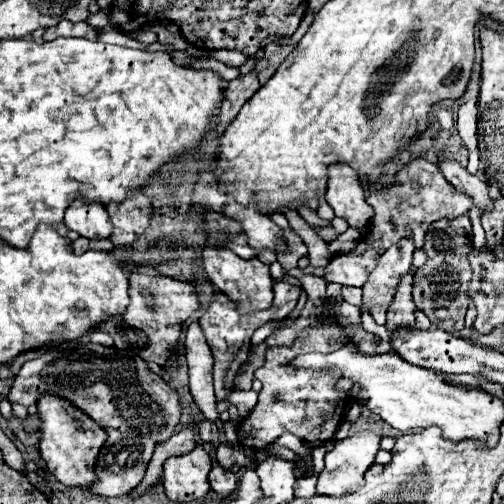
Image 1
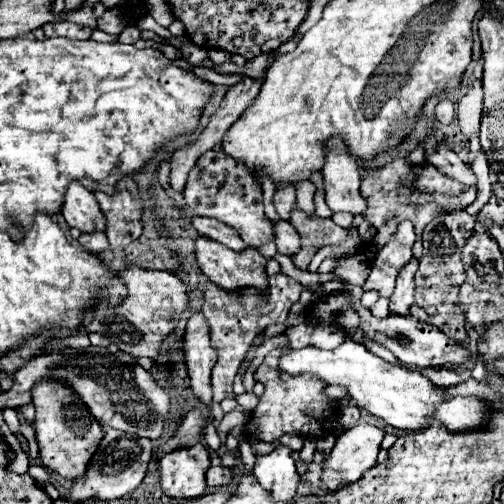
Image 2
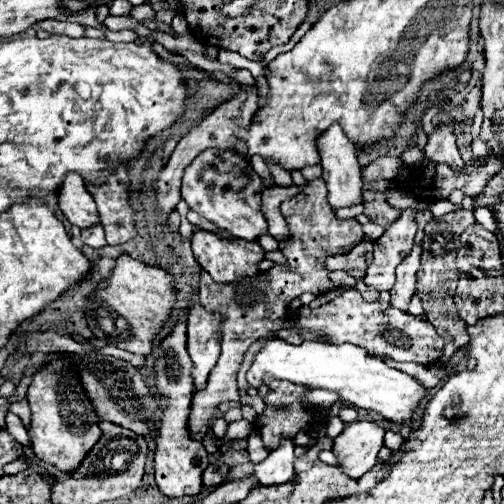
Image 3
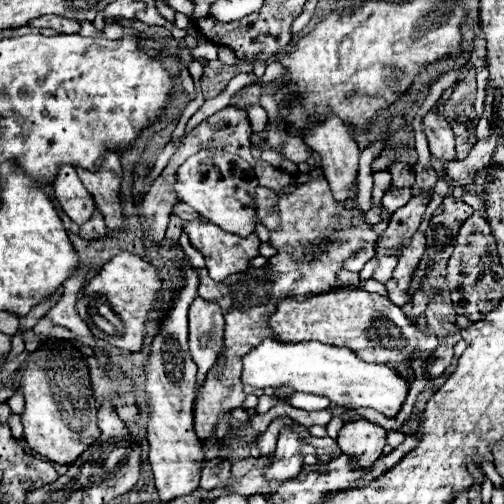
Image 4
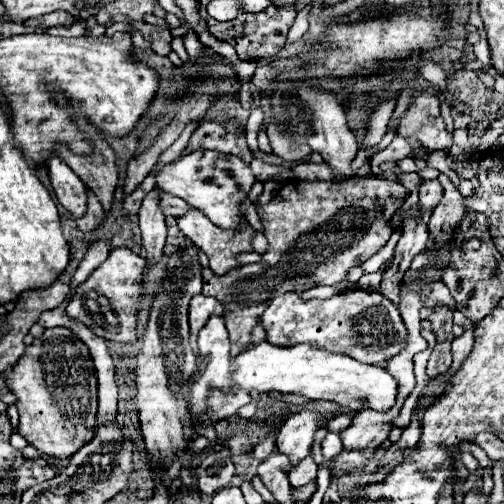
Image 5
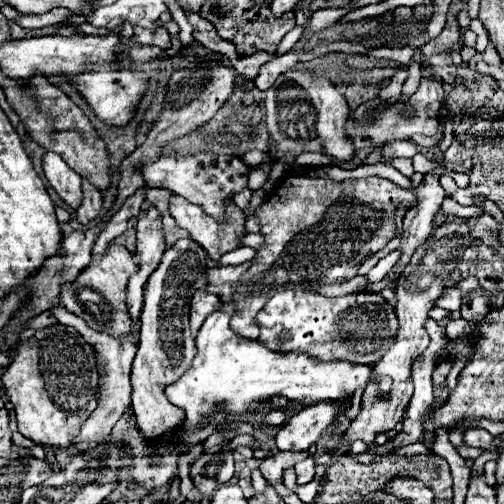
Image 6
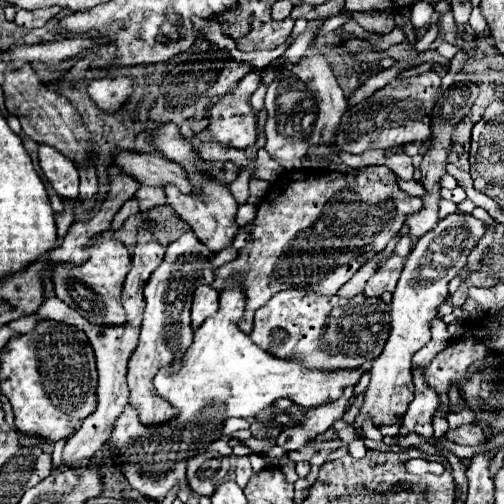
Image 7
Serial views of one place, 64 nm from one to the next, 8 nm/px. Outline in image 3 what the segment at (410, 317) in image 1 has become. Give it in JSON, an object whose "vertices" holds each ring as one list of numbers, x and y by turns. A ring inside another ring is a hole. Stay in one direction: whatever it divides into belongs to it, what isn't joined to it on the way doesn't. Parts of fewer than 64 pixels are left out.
{"vertices":[[414,244,412,252,402,260,402,264,396,268,396,284,390,290,390,304,408,310,408,302,416,290,416,272,420,268,420,256,422,256,422,246]]}

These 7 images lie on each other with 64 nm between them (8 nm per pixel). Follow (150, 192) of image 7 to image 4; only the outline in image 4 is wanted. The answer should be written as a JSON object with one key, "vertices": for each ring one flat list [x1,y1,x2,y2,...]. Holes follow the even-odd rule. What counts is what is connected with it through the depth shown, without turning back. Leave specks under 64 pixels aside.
{"vertices":[[178,200,174,206,172,206,172,214,174,216,178,216,178,218,182,218,182,220,194,220,194,218,200,218,200,214,196,214,186,202,182,202,182,200]]}

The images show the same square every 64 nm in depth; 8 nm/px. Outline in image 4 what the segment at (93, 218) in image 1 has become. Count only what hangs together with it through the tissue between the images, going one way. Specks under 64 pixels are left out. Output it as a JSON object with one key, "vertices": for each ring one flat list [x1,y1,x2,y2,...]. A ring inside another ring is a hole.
{"vertices":[[58,166,58,174,54,178,54,192,62,210,76,224,84,224,90,218,94,210,94,200,72,166]]}

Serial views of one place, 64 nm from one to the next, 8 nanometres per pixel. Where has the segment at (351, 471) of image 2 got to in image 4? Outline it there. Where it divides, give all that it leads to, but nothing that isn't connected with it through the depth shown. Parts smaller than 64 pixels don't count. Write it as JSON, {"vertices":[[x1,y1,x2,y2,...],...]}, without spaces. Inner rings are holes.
{"vertices":[[370,420,346,422,338,434,338,444,344,454,358,458,358,464,368,468,382,456,382,448,386,446,386,430]]}

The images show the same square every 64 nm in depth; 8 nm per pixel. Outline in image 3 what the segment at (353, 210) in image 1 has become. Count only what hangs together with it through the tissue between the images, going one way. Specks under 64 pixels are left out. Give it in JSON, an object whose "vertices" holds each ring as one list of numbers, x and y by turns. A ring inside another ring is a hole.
{"vertices":[[332,124,328,130,324,130,316,138,316,148,322,158,322,176,328,186,328,202,334,208,342,206,352,206,362,200,362,174,360,174,360,164,358,164,358,150,356,144,344,134,340,124]]}

